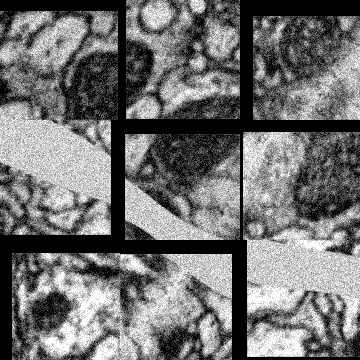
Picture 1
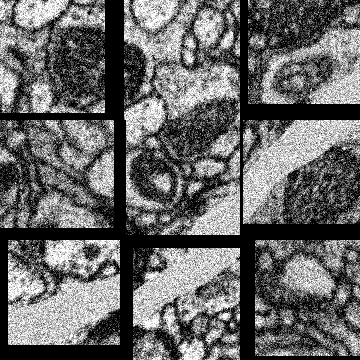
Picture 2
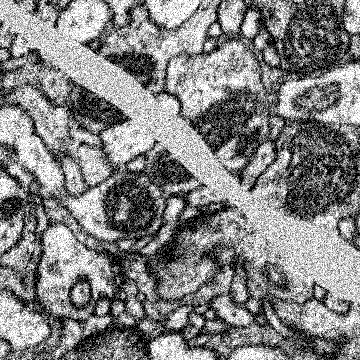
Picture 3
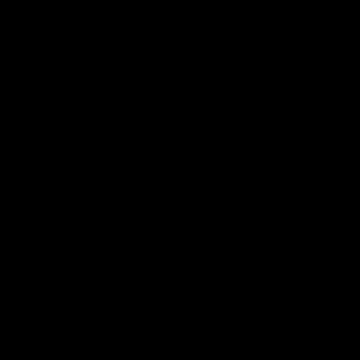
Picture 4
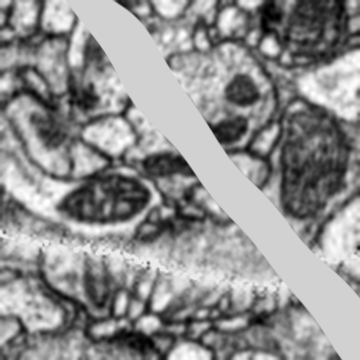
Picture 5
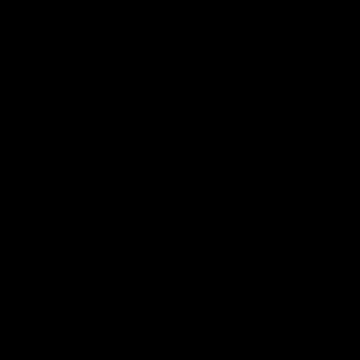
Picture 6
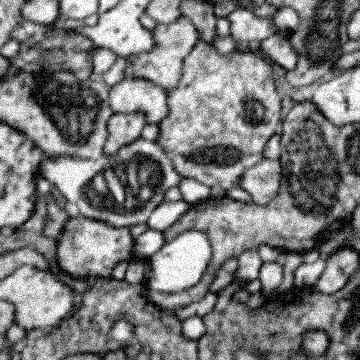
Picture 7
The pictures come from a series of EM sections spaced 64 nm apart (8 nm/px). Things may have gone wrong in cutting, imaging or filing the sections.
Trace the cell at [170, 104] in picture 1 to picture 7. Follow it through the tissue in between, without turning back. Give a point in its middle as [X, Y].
[227, 113]

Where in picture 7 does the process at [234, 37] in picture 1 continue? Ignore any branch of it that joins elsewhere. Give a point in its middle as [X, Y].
[245, 25]

